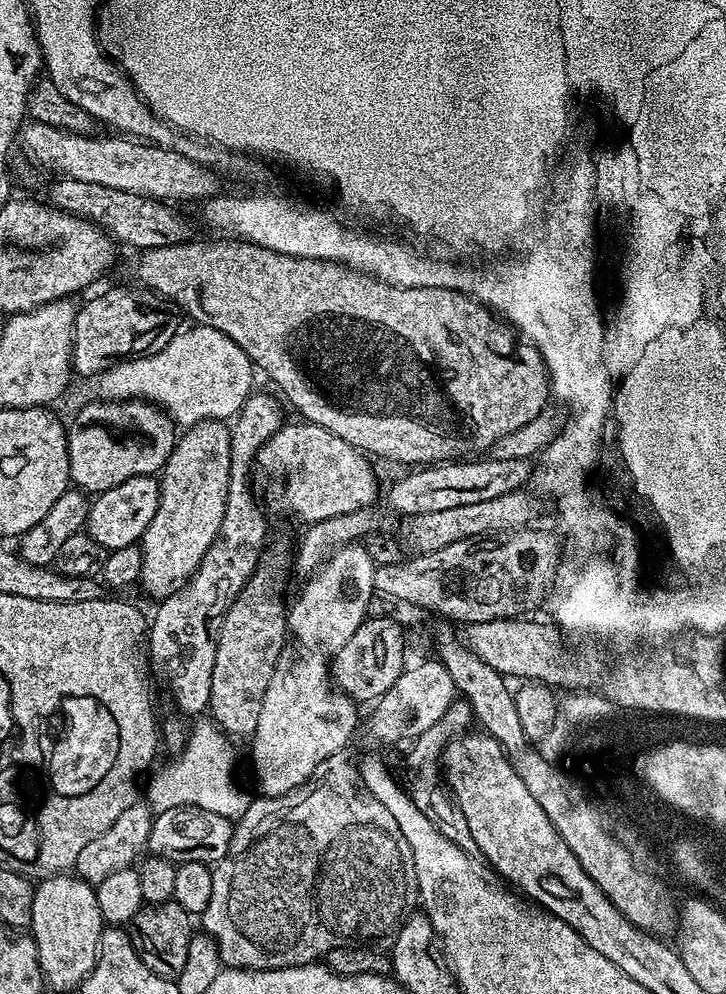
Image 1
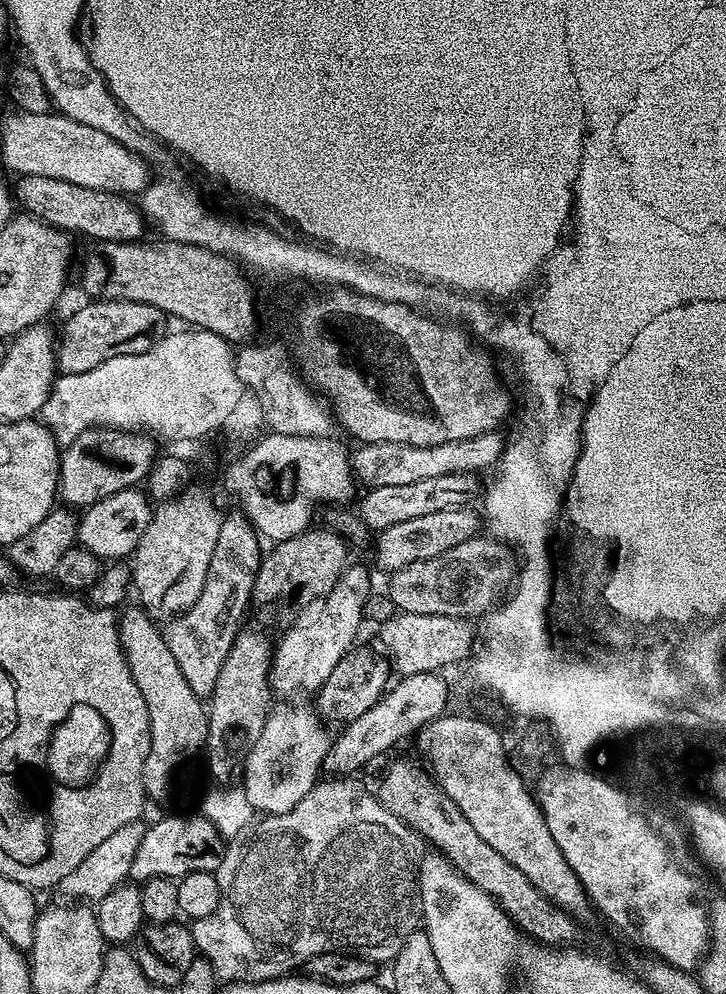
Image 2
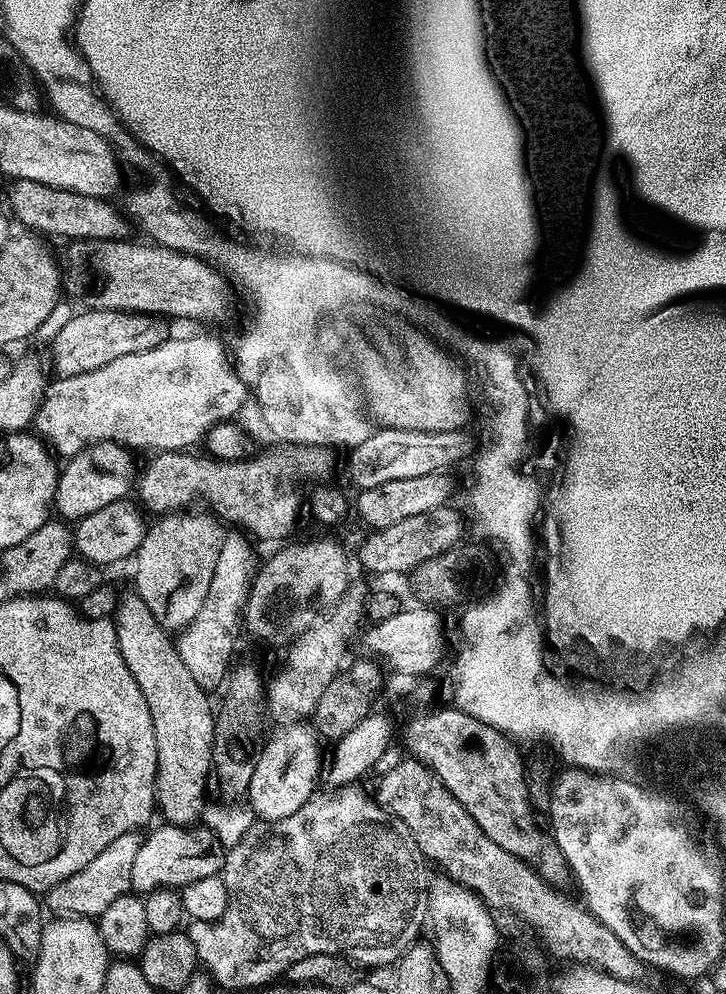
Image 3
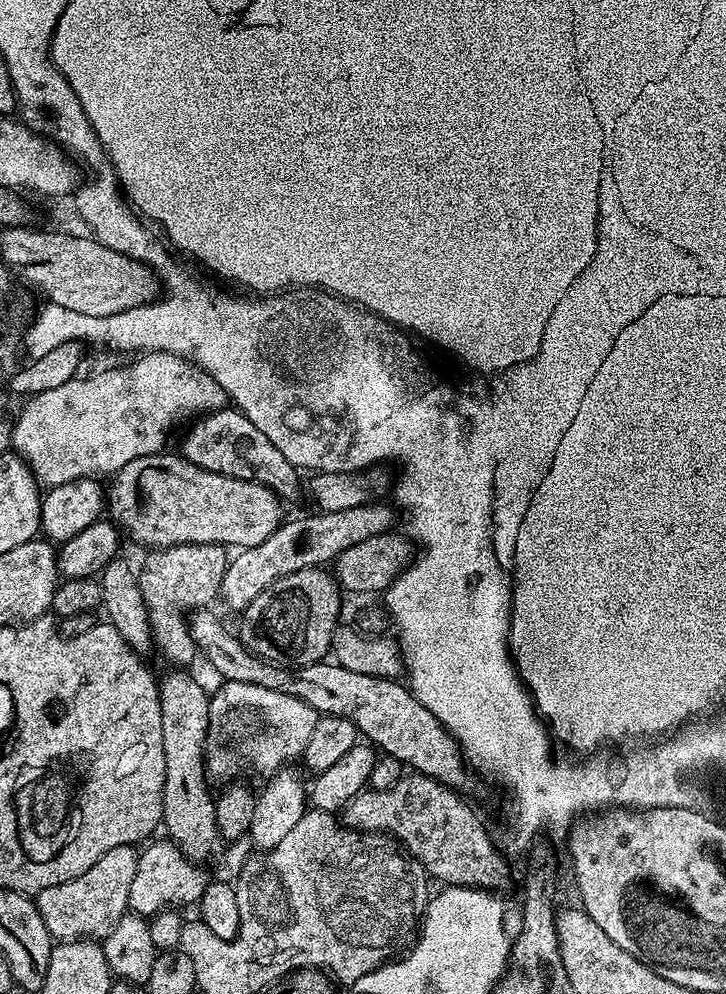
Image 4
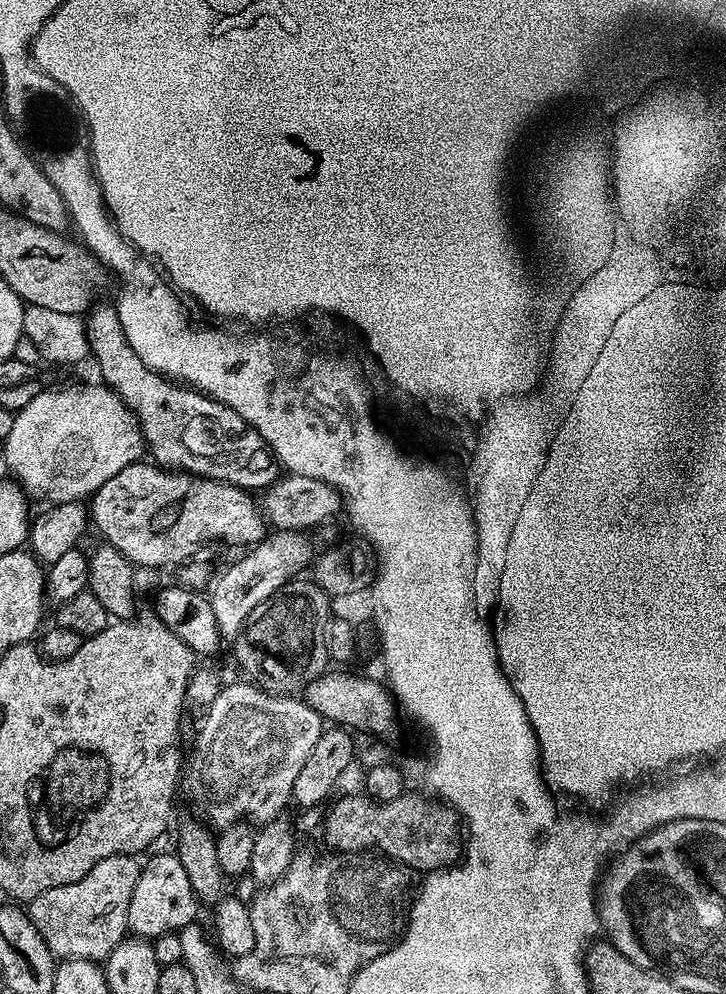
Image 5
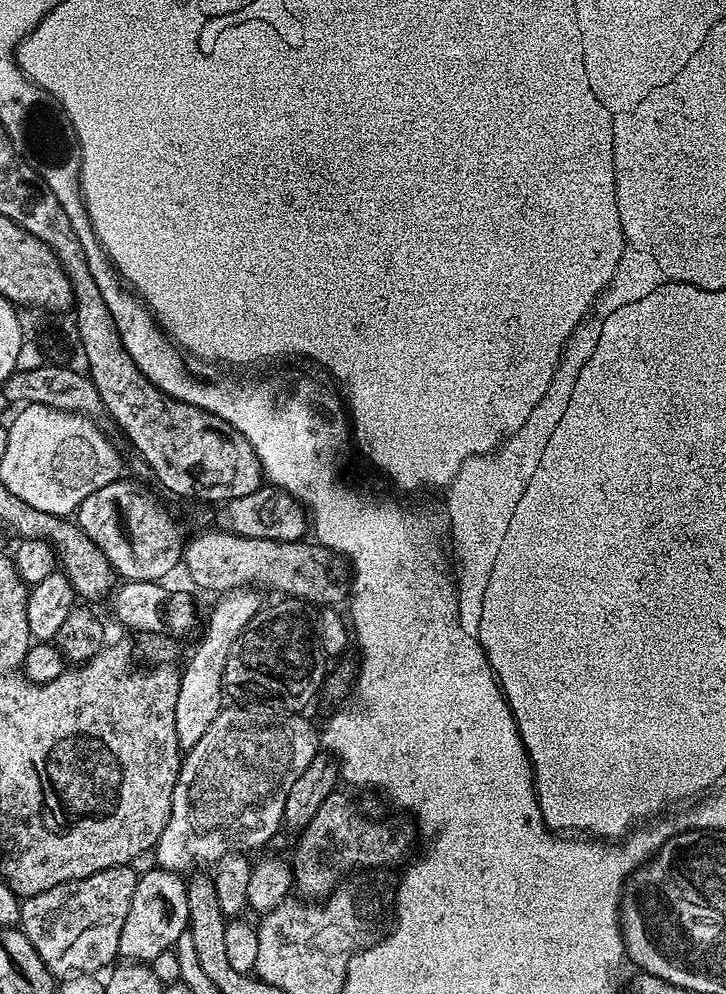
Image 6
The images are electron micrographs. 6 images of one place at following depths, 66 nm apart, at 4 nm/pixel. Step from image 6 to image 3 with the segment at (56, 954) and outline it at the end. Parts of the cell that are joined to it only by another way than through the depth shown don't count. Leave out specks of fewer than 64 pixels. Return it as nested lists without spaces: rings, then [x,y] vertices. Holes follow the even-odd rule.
[[[139,831],[122,834],[122,838],[114,838],[98,858],[91,860],[78,874],[70,874],[62,882],[48,889],[46,893],[46,908],[49,913],[60,918],[98,918],[109,909],[118,898],[132,892],[132,875],[134,874],[134,858],[138,855],[140,841]]]

